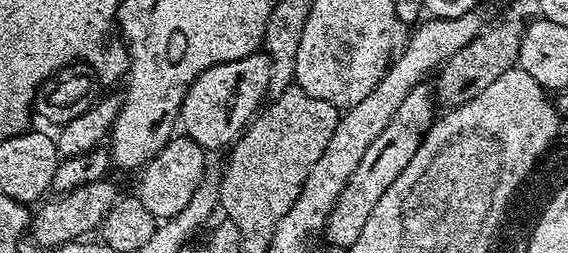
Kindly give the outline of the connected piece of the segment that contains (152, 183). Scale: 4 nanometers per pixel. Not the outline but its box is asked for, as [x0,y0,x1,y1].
[136,136,208,219]

